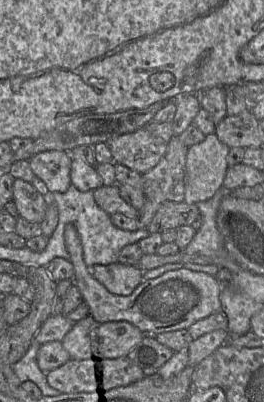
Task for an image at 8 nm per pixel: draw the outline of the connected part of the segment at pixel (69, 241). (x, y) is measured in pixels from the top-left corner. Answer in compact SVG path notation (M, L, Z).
M73 224L66 225L64 241L69 260L75 269L73 283L81 292L89 315L97 322L127 321L145 335L156 336L160 333L189 329L198 320L221 311L222 284L214 276L181 268L168 271L154 279L143 280L128 296L115 295L90 273L84 261L81 239Z

